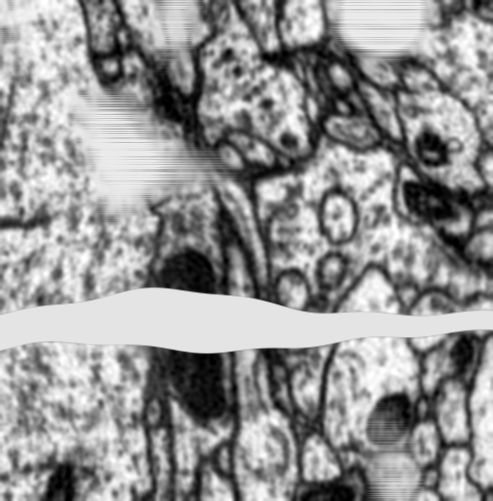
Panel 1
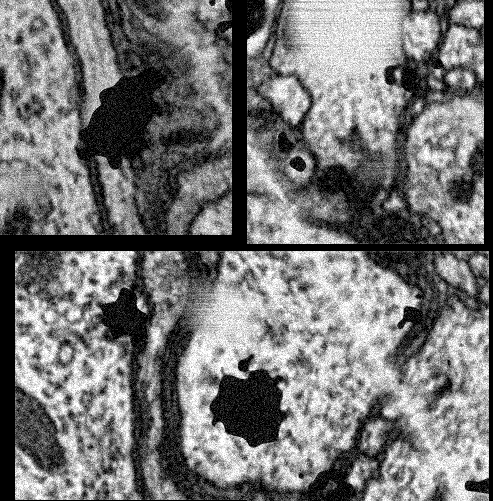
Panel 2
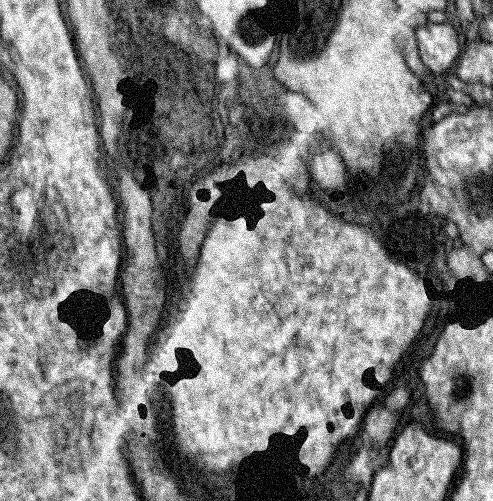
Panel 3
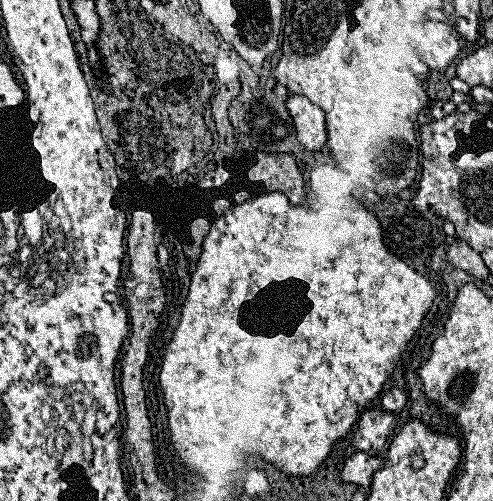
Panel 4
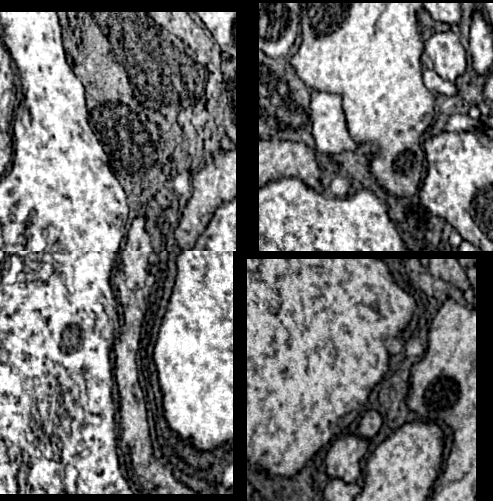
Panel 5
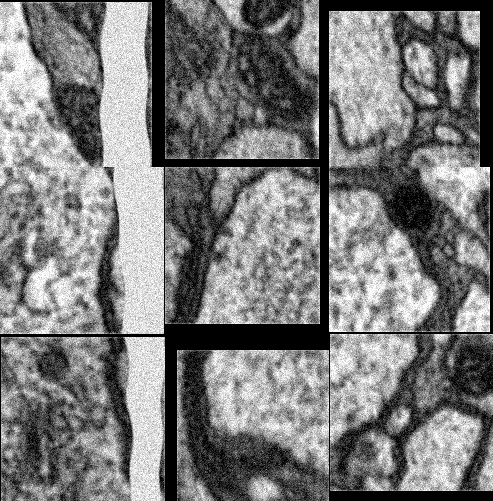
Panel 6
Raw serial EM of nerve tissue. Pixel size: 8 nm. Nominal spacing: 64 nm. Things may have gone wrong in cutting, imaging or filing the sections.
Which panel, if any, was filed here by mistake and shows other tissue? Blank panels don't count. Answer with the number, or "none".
1

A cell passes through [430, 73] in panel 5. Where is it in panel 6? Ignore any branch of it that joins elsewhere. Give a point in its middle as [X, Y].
[424, 98]

